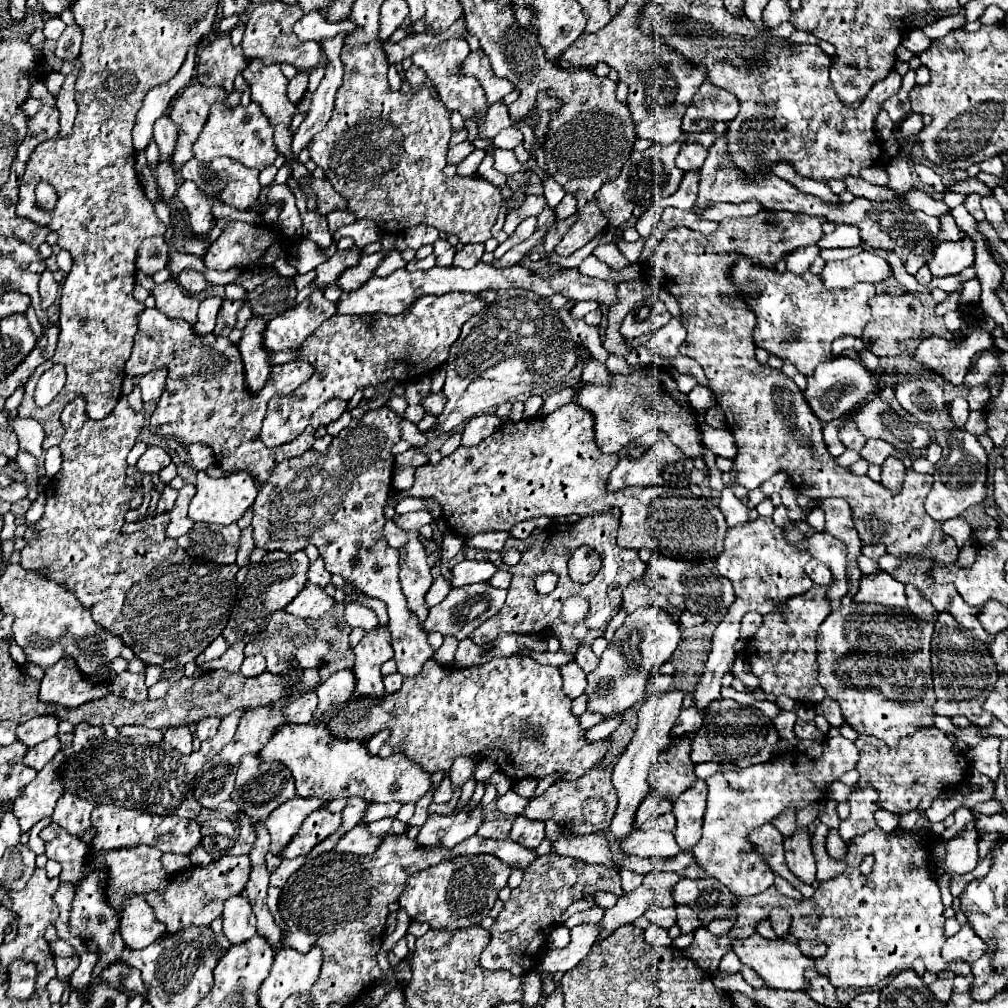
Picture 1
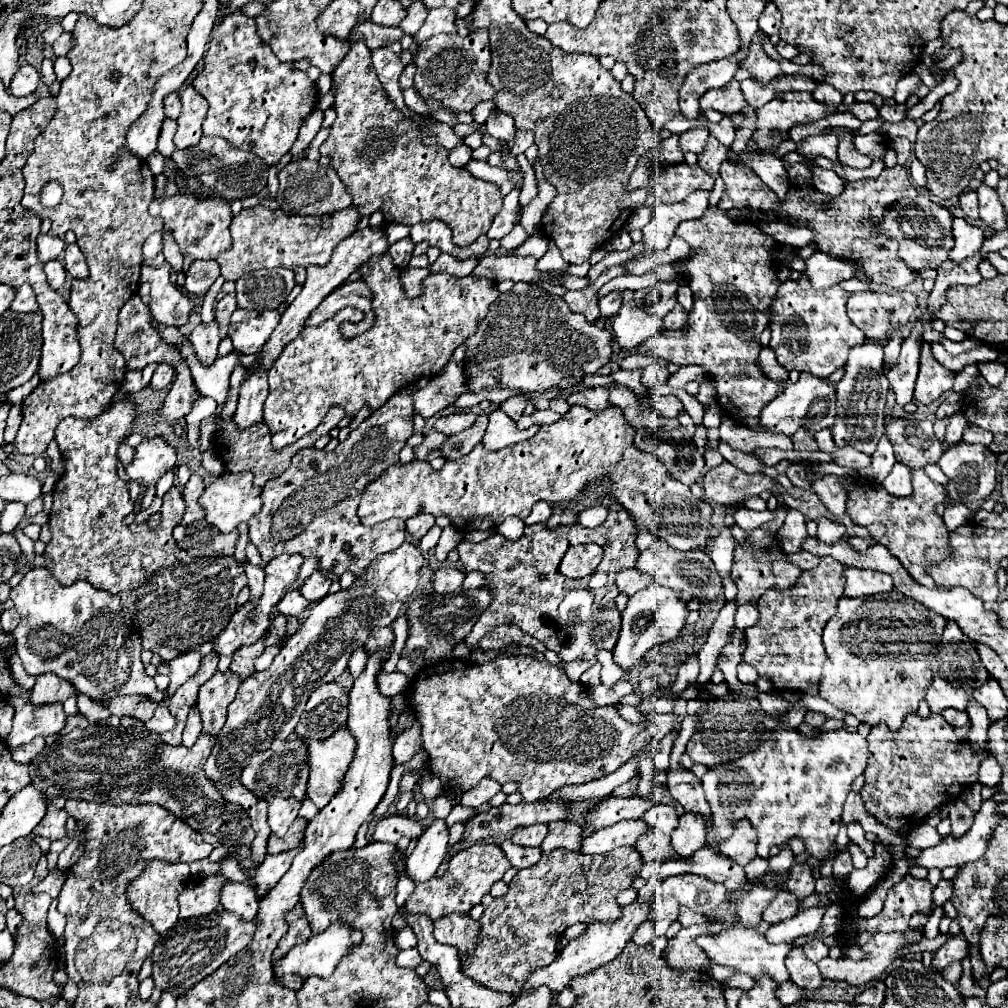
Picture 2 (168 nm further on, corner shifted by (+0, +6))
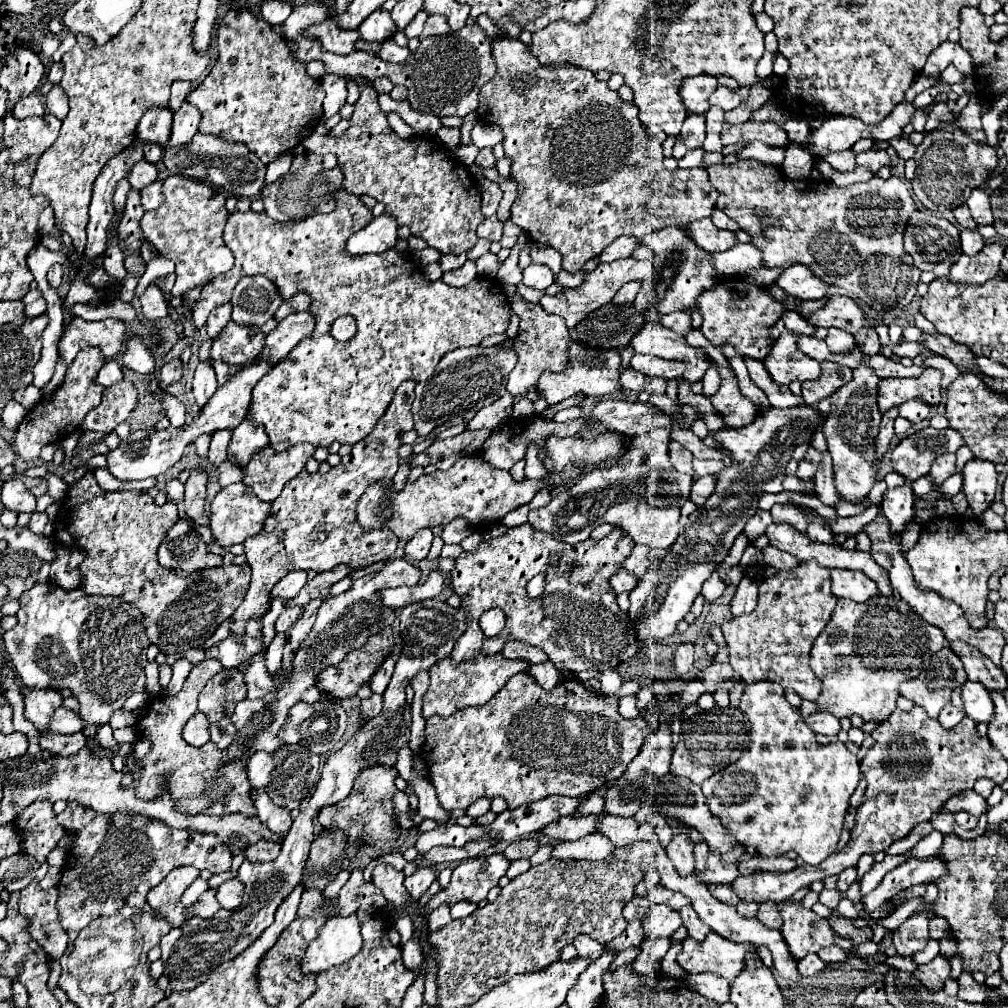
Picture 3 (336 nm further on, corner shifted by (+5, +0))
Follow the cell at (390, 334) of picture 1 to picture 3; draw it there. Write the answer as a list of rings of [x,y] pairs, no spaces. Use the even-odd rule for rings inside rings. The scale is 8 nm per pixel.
[[[340,190],[340,192],[338,192],[338,196],[336,196],[336,210],[334,210],[334,212],[322,214],[322,216],[310,216],[310,218],[300,220],[300,222],[280,224],[280,222],[272,220],[266,212],[256,214],[256,212],[252,212],[252,210],[250,210],[250,212],[244,212],[244,214],[242,214],[242,212],[234,212],[234,214],[228,216],[226,230],[224,230],[224,242],[226,242],[226,246],[232,250],[236,262],[234,262],[232,270],[228,270],[226,274],[216,276],[216,278],[202,290],[202,296],[200,296],[200,300],[198,300],[198,306],[196,306],[194,312],[192,312],[192,318],[194,318],[196,328],[202,328],[202,326],[206,324],[208,314],[210,314],[216,306],[228,304],[228,302],[230,302],[230,296],[232,296],[232,290],[234,290],[236,282],[238,282],[242,276],[246,276],[246,274],[264,274],[264,276],[268,276],[268,278],[274,280],[274,284],[280,288],[280,294],[282,294],[284,298],[292,298],[292,296],[294,296],[296,292],[300,292],[300,290],[308,292],[310,298],[312,298],[310,312],[316,314],[316,328],[314,328],[314,334],[310,334],[308,338],[300,340],[300,344],[294,346],[294,348],[288,352],[288,356],[286,356],[284,360],[280,360],[280,362],[274,366],[274,370],[268,372],[268,374],[254,386],[254,390],[252,390],[252,404],[250,404],[248,414],[252,416],[252,420],[254,420],[256,424],[262,424],[262,426],[266,428],[266,434],[268,434],[268,438],[270,438],[270,446],[272,446],[276,452],[284,452],[288,446],[294,446],[294,444],[298,444],[298,442],[310,442],[310,444],[314,444],[314,446],[330,446],[330,444],[336,442],[336,440],[338,440],[340,444],[350,444],[350,446],[356,444],[360,438],[366,438],[366,436],[370,434],[372,426],[378,422],[378,418],[380,418],[380,416],[384,414],[384,410],[388,408],[394,390],[396,390],[404,380],[422,382],[422,380],[426,380],[426,378],[432,376],[434,368],[438,366],[438,362],[442,360],[444,354],[448,354],[448,352],[452,352],[452,350],[456,350],[456,348],[464,348],[464,346],[478,346],[486,336],[504,334],[504,332],[508,330],[508,322],[510,322],[510,304],[508,304],[504,292],[500,294],[500,288],[494,286],[494,284],[490,282],[492,278],[476,276],[468,286],[452,288],[452,286],[444,284],[442,280],[436,280],[436,282],[426,280],[424,274],[420,272],[420,268],[416,266],[416,262],[412,262],[410,256],[404,256],[404,258],[402,258],[394,248],[392,248],[392,250],[386,250],[384,254],[366,254],[366,256],[348,256],[348,254],[344,254],[344,244],[346,244],[346,240],[352,236],[352,232],[358,232],[358,230],[364,228],[370,220],[372,220],[372,212],[360,202],[358,196],[348,194],[346,190]],[[344,314],[354,316],[356,324],[358,324],[358,332],[356,332],[350,340],[338,342],[338,340],[334,340],[332,334],[330,334],[330,324],[332,324],[338,316],[344,316]]]

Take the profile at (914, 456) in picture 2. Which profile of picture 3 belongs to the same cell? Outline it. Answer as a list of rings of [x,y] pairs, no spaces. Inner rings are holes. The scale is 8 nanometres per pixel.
[[[924,428],[900,440],[892,448],[892,466],[908,482],[914,482],[930,472],[932,462],[944,452],[956,452],[964,440],[952,428],[934,430]]]

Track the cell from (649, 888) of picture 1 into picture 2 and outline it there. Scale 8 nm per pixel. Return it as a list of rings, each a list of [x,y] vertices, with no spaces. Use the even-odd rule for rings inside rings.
[[[635,900],[633,904],[623,906],[623,918],[621,920],[617,920],[617,922],[595,922],[595,924],[589,924],[587,930],[585,930],[585,934],[579,936],[579,938],[575,938],[575,940],[571,940],[549,966],[535,968],[533,974],[521,986],[519,994],[529,994],[529,992],[537,990],[539,986],[549,986],[551,990],[555,990],[559,994],[561,990],[569,988],[571,978],[585,976],[587,972],[591,972],[591,970],[595,970],[595,968],[611,962],[613,958],[617,958],[623,952],[625,944],[631,940],[631,936],[635,934],[637,926],[647,920],[649,908],[651,908],[651,902],[641,904],[639,900]]]

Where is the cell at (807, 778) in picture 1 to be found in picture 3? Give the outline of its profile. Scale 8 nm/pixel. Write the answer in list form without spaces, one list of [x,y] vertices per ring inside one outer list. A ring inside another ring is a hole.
[[[776,682],[748,684],[740,700],[740,710],[752,722],[750,750],[702,784],[702,794],[706,796],[708,808],[740,844],[754,848],[759,855],[782,856],[792,850],[806,864],[818,866],[824,858],[836,852],[842,820],[850,806],[848,800],[860,782],[858,756],[852,754],[844,742],[816,742],[814,732],[804,724],[798,710],[786,702],[784,688],[776,686]]]

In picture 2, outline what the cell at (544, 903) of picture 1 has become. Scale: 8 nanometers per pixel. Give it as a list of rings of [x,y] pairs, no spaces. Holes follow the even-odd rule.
[[[621,846],[609,854],[587,856],[581,852],[553,850],[535,866],[515,874],[507,894],[495,898],[479,918],[479,942],[469,958],[461,960],[461,972],[495,992],[519,992],[527,976],[557,958],[557,942],[565,928],[583,922],[609,922],[621,918],[617,894],[631,888],[639,876],[643,858],[635,846]]]

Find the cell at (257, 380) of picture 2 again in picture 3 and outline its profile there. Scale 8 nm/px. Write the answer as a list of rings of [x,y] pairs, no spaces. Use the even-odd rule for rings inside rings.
[[[246,416],[244,422],[232,430],[232,438],[228,444],[228,460],[242,468],[248,464],[248,458],[264,446],[268,446],[268,436],[264,428]]]

